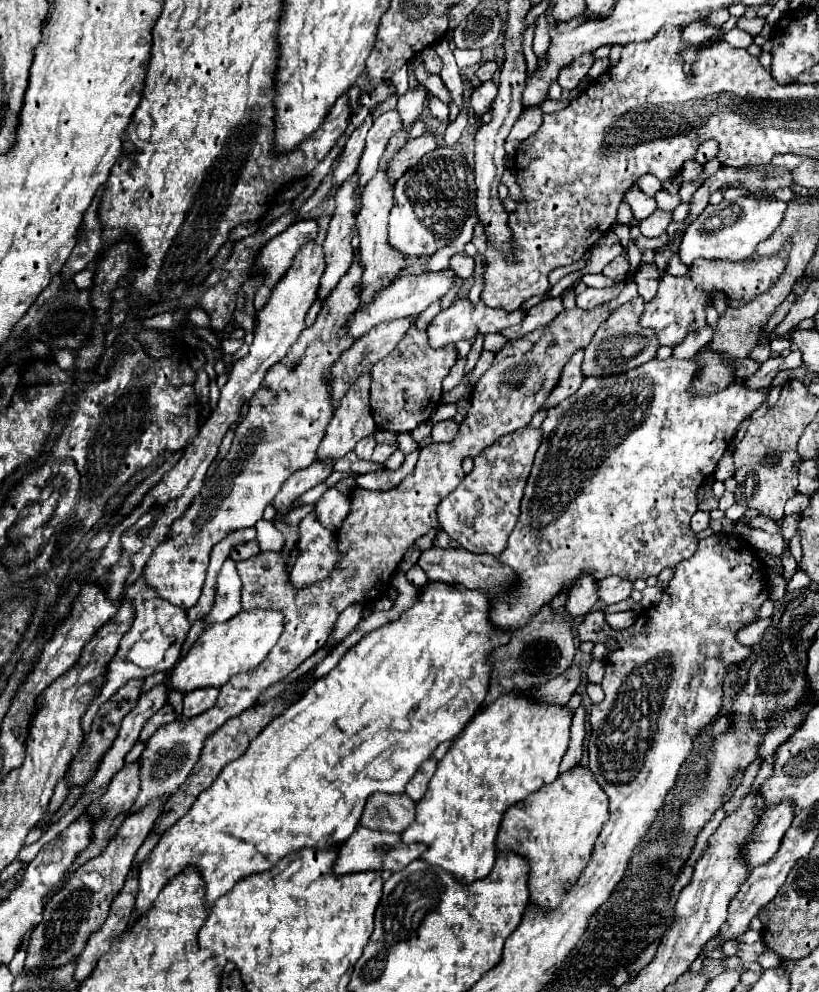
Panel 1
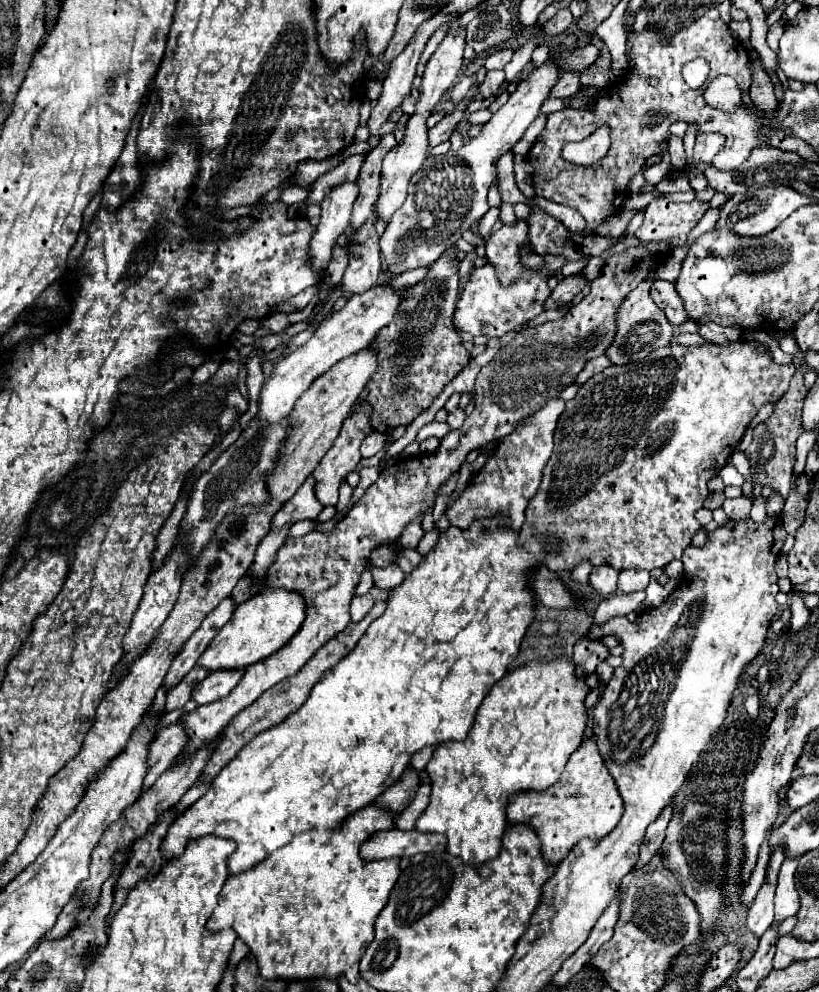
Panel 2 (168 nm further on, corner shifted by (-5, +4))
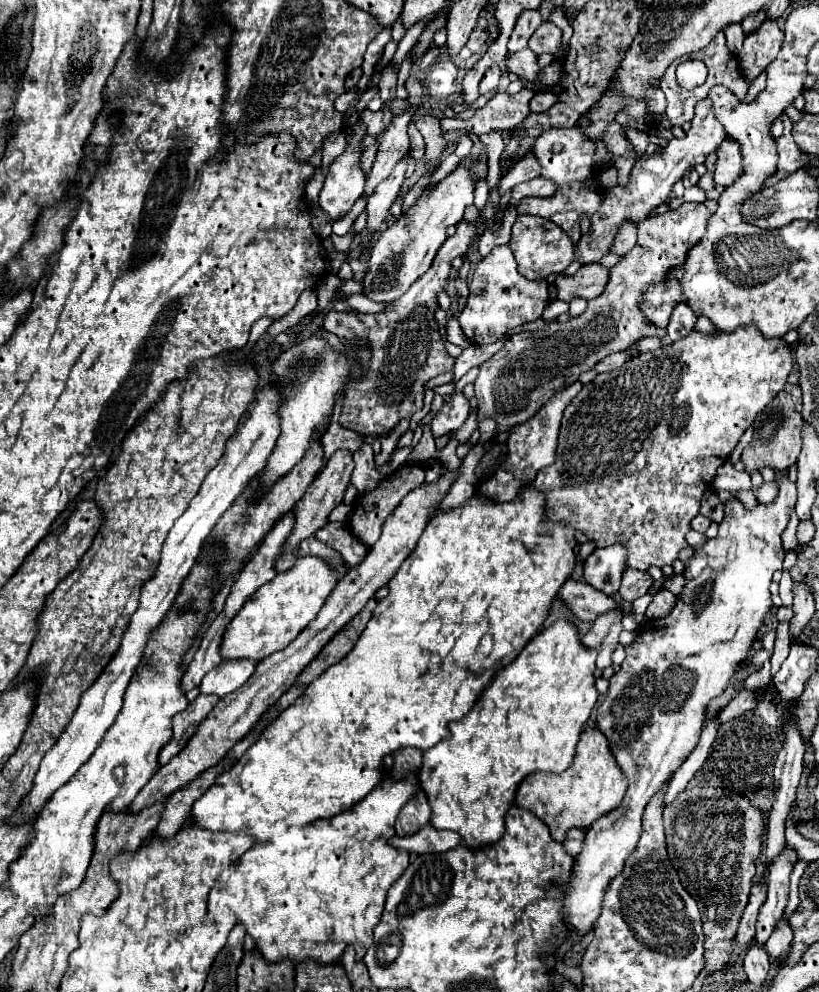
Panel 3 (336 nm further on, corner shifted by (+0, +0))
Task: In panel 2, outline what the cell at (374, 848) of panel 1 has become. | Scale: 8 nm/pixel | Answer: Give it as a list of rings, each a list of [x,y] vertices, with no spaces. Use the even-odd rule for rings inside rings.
[[[397,827],[373,833],[359,849],[365,861],[391,859],[391,857],[413,857],[417,853],[429,853],[435,849],[445,849],[445,837],[435,833],[401,831]]]

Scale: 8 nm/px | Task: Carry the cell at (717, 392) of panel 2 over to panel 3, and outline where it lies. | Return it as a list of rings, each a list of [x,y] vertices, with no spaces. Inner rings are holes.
[[[744,325],[734,329],[732,333],[724,331],[714,331],[710,335],[692,331],[686,335],[682,341],[664,345],[656,351],[650,353],[640,353],[628,363],[624,363],[620,369],[600,373],[596,375],[594,381],[586,383],[582,391],[570,401],[570,405],[564,409],[562,417],[562,427],[560,427],[560,437],[558,437],[558,457],[550,467],[544,467],[538,471],[534,479],[534,487],[544,493],[546,497],[546,517],[552,521],[566,521],[576,529],[576,541],[578,545],[586,541],[594,541],[596,547],[606,547],[614,543],[622,543],[628,547],[628,567],[642,569],[646,571],[650,565],[672,565],[678,557],[678,551],[684,549],[686,543],[686,533],[690,531],[690,521],[698,515],[700,511],[700,499],[702,493],[708,489],[712,483],[716,469],[728,459],[736,443],[740,441],[742,433],[754,423],[756,415],[778,395],[778,391],[784,389],[786,377],[790,375],[794,367],[794,357],[790,345],[782,337],[762,337],[760,329],[756,325]]]

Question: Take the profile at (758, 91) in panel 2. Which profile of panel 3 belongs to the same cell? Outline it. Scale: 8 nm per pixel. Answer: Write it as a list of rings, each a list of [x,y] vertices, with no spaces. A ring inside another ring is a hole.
[[[766,19],[760,29],[744,39],[744,47],[738,53],[740,65],[748,71],[750,81],[754,81],[770,61],[776,59],[780,45],[784,41],[784,33],[778,27],[778,21]]]

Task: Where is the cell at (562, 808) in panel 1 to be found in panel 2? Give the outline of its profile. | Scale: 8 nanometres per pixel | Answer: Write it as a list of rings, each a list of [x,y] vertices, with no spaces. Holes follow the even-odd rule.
[[[593,739],[583,741],[583,745],[571,755],[561,781],[543,791],[517,793],[507,805],[509,825],[533,827],[541,841],[541,853],[549,865],[561,863],[581,839],[599,841],[607,837],[619,823],[621,815],[623,801],[611,781],[611,775],[607,773],[607,767],[603,765],[603,759],[599,757]]]

